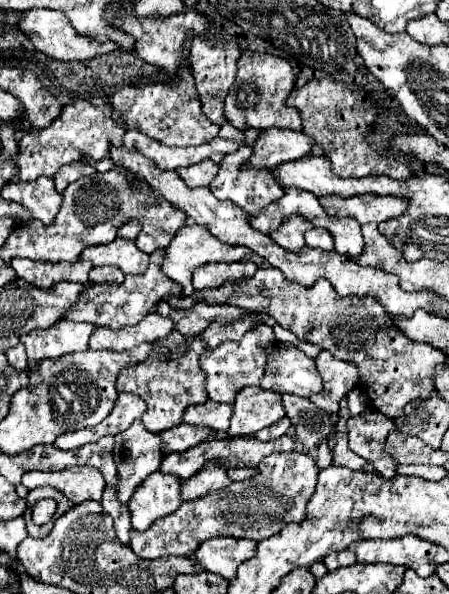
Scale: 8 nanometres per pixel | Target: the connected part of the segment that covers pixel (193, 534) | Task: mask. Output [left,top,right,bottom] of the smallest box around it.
[131,451,319,559]

